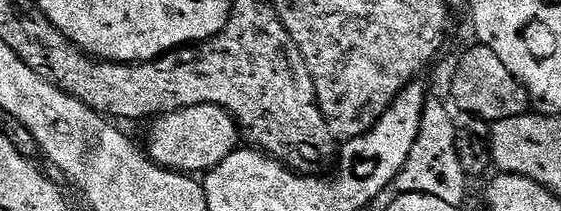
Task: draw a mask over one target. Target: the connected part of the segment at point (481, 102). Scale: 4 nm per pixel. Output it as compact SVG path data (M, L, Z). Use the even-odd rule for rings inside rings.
M475 45L456 63L456 72L452 75L452 99L456 102L457 112L465 111L477 115L491 125L506 117L526 115L530 111L528 90L502 65L502 60L494 54L494 49Z

